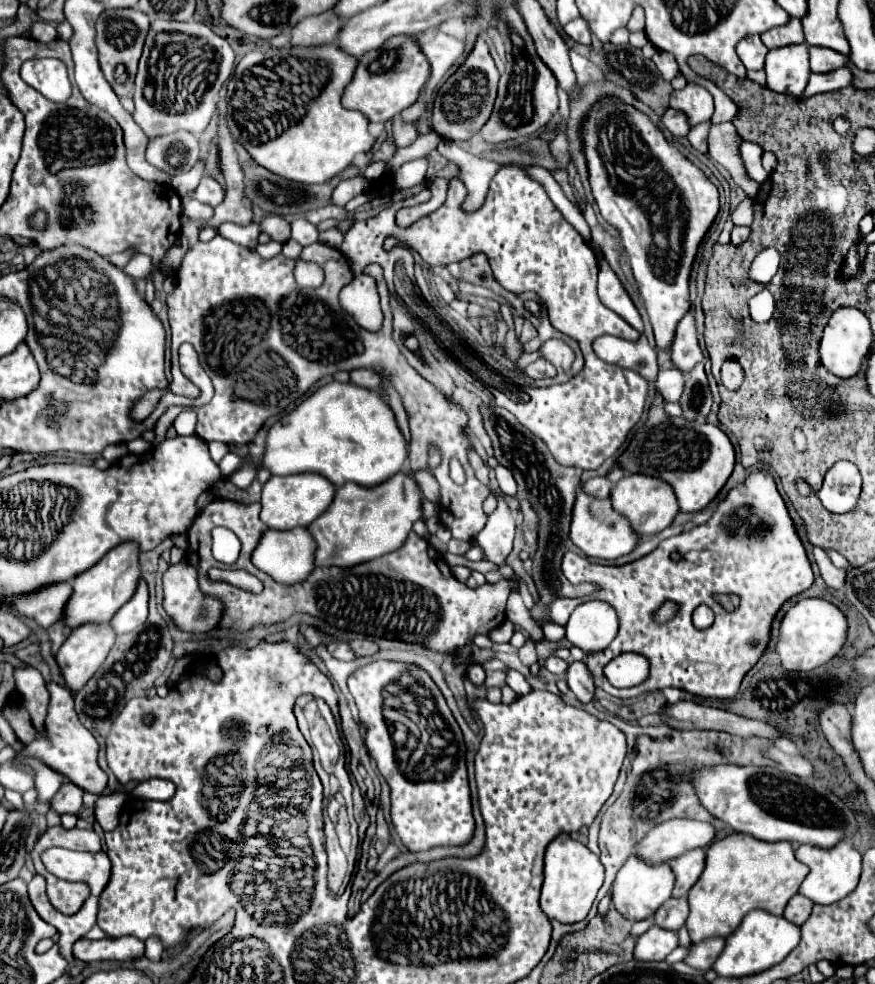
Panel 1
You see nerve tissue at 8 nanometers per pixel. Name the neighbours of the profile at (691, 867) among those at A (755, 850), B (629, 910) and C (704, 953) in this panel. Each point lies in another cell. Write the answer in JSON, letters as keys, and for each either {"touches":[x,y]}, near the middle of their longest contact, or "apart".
{"A":{"touches":[700,874]},"B":{"touches":[674,875]},"C":"apart"}

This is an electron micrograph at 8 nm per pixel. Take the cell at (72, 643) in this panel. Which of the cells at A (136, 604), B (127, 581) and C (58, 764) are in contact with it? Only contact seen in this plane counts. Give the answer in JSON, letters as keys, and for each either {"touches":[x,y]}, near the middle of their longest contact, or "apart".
{"A":{"touches":[113,628]},"B":{"touches":[89,621]},"C":{"touches":[69,689]}}

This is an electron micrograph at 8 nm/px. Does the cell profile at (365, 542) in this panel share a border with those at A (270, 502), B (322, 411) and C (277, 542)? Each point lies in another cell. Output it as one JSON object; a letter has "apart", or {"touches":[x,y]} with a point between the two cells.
{"A":{"touches":[326,508]},"B":{"touches":[373,485]},"C":{"touches":[315,545]}}

